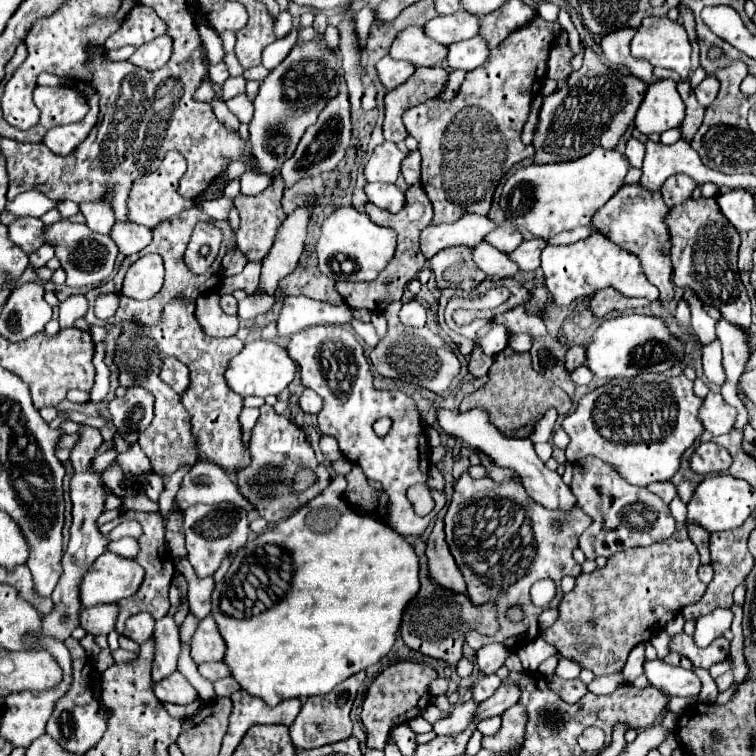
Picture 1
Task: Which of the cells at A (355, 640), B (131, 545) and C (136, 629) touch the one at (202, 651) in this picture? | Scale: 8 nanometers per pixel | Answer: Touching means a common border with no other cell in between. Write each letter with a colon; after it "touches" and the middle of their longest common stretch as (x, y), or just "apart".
A: touches (220, 634)
B: apart
C: apart

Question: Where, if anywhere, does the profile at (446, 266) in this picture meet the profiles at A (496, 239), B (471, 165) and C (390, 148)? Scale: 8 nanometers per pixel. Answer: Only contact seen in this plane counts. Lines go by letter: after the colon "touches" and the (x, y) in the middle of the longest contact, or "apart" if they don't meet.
A: apart
B: apart
C: apart

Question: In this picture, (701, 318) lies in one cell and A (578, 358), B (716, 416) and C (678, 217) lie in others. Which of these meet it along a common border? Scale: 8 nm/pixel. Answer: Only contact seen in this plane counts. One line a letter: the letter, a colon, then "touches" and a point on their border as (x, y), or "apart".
A: apart
B: apart
C: touches (695, 295)

